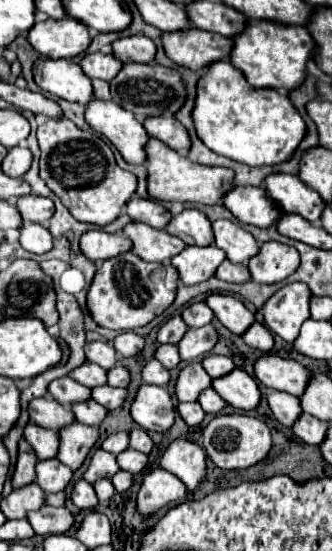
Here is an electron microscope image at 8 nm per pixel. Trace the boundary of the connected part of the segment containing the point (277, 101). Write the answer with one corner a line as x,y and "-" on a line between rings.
219,61
219,65
213,65
201,75
193,121
199,139
213,153
249,167
289,161
307,135
307,125
287,95
281,95
275,89
255,91
245,75
229,61

